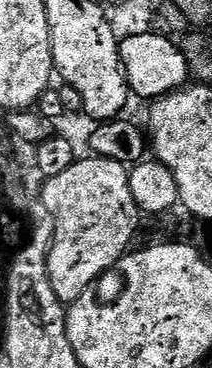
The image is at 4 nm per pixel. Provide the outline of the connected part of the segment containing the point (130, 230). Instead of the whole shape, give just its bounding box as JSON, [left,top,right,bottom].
[39,158,143,305]

